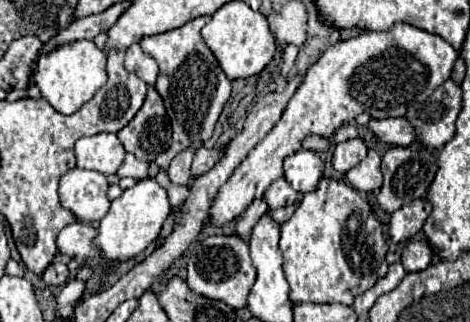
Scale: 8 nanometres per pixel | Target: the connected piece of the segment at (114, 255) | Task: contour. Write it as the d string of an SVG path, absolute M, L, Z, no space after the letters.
M144 178L144 180L136 182L134 188L124 190L124 194L112 202L110 212L100 220L98 234L94 238L94 248L102 254L100 264L98 264L102 268L102 272L112 274L118 270L120 264L124 264L124 262L144 254L148 248L152 248L168 214L170 214L168 194L154 178Z

